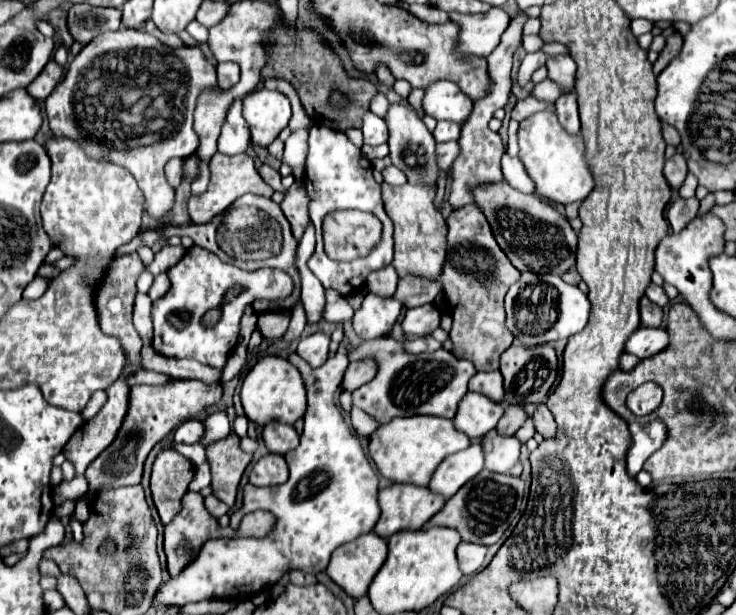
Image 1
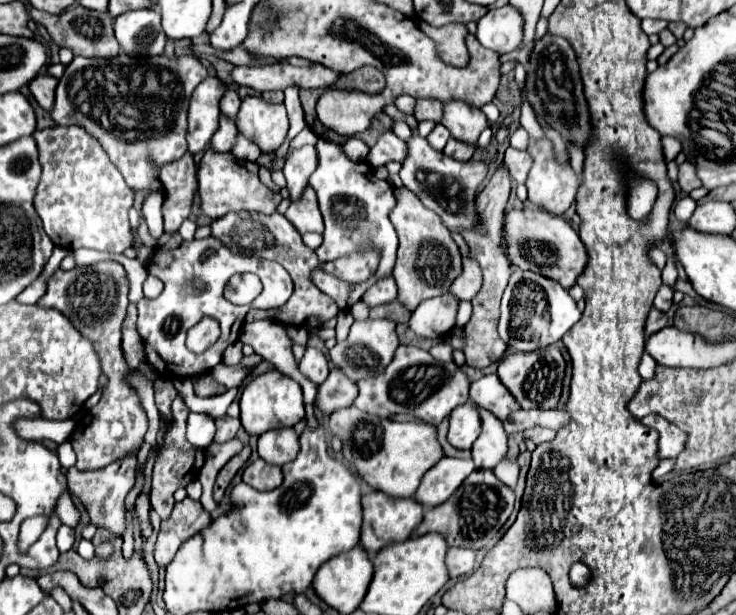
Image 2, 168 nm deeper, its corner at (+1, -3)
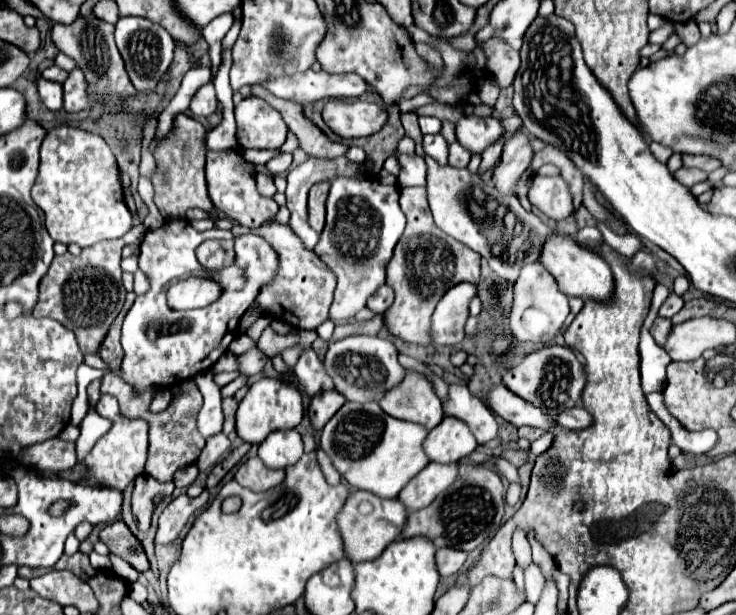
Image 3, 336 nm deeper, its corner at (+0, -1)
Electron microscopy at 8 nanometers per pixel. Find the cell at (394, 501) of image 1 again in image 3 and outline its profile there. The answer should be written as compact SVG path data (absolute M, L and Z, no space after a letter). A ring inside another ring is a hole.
M352 491L344 509L340 511L340 531L344 537L346 557L354 563L372 561L382 555L382 551L392 543L398 541L402 529L408 521L408 509L398 499L382 499L370 491Z

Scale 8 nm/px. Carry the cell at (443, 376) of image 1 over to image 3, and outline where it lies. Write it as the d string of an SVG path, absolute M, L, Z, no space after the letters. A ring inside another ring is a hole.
M406 369L404 379L386 391L378 405L390 417L414 421L428 429L434 429L444 419L442 403L434 393L432 381L414 369Z

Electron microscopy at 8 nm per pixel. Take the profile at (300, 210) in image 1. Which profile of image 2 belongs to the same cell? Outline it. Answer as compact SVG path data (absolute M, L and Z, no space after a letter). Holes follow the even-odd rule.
M307 187L303 191L301 199L291 203L285 217L295 225L295 229L299 233L307 233L307 231L323 233L323 217L321 217L317 195L315 195L313 187Z

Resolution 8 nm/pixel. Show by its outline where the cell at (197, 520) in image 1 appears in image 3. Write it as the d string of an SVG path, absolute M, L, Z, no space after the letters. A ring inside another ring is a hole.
M208 489L202 491L202 495L198 497L188 497L186 493L174 497L170 501L170 505L160 513L160 519L158 519L158 531L156 531L156 545L168 545L168 543L174 543L176 537L182 533L182 529L186 527L188 519L198 511L202 509L210 499L210 493Z

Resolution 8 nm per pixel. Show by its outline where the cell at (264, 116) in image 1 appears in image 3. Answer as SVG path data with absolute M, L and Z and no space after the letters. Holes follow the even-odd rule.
M246 97L236 105L236 139L238 145L244 149L280 149L282 143L286 141L286 133L288 127L284 125L284 117L270 107L266 101L258 99L258 97Z

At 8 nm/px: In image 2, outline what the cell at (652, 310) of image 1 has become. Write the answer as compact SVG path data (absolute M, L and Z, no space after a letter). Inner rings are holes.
M651 309L649 317L647 317L647 325L645 325L645 337L649 339L653 333L661 331L663 327L667 327L667 323L669 323L669 319L667 319L665 313L661 313L657 309Z

